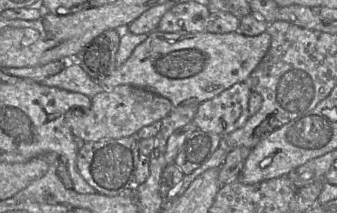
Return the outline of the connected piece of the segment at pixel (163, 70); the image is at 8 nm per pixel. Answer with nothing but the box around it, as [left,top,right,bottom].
[98,30,271,107]

